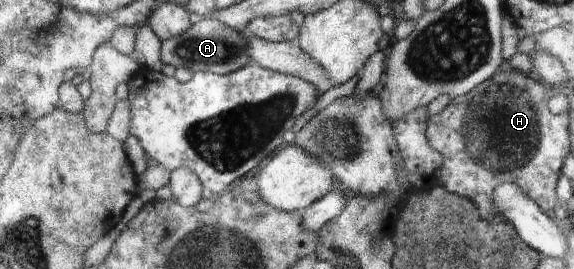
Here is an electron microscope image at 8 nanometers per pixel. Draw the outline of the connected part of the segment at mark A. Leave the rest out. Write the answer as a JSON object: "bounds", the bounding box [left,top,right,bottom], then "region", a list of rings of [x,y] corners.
{"bounds":[160,17,250,76],"region":[[[215,17],[205,18],[203,21],[191,24],[187,31],[162,41],[160,58],[165,65],[171,64],[176,68],[186,67],[193,73],[211,72],[226,76],[250,64],[247,43],[241,33],[231,29],[221,20]]]}

